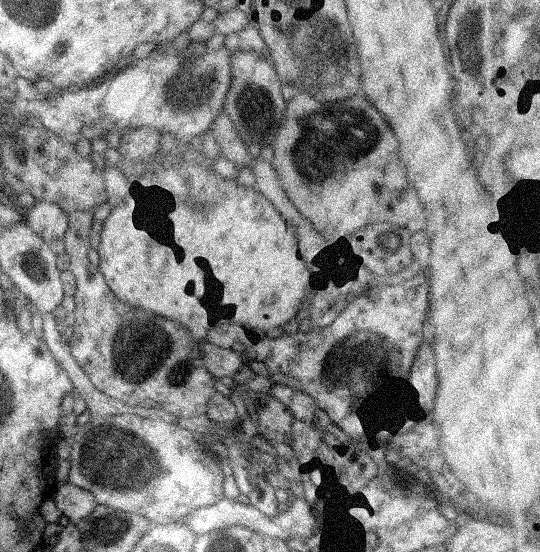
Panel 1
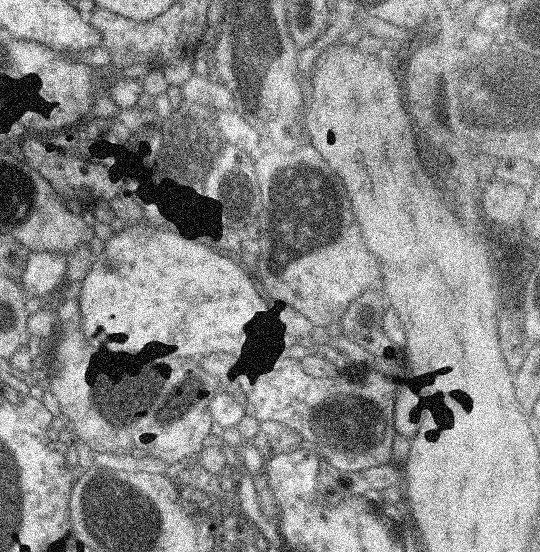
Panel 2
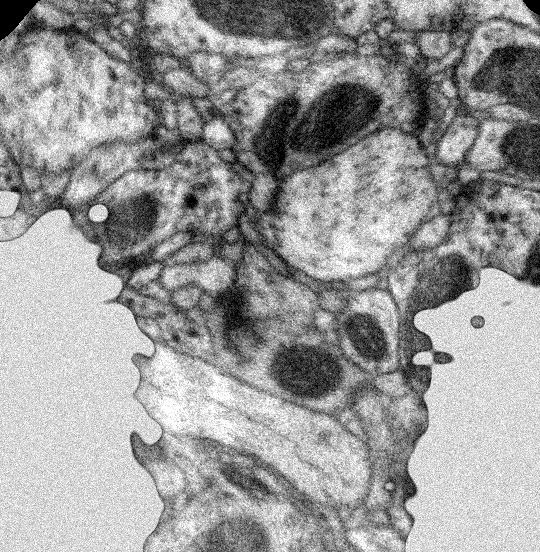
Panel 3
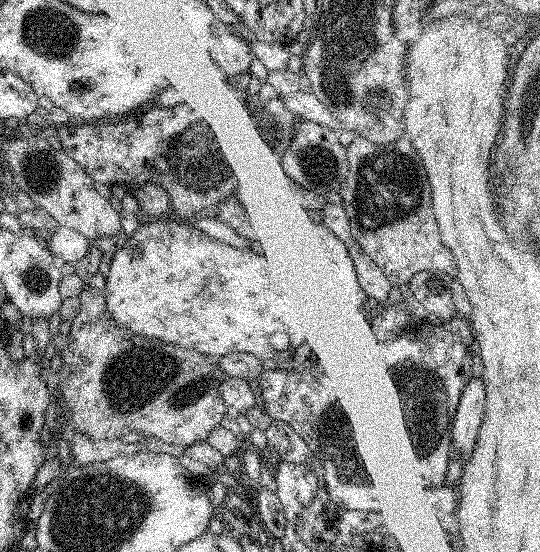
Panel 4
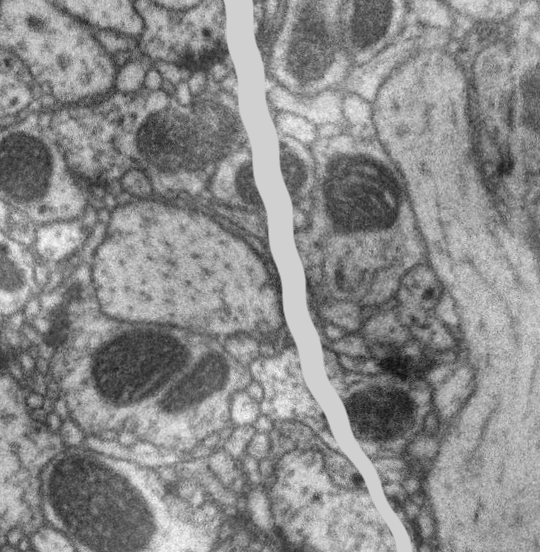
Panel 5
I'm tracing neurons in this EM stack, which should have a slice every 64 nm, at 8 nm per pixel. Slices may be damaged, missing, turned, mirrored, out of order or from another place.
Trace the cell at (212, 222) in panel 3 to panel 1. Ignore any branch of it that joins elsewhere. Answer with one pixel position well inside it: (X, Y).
(357, 369)

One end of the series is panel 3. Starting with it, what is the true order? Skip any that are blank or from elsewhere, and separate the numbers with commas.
3, 5, 2, 4, 1

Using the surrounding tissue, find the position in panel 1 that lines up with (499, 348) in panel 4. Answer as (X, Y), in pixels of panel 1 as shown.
(450, 304)

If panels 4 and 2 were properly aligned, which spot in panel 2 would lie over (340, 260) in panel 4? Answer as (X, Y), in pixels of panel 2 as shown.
(252, 296)

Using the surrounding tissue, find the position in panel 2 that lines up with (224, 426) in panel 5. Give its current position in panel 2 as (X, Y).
(214, 431)

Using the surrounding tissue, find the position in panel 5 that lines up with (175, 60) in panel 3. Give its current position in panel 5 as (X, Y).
(222, 499)

